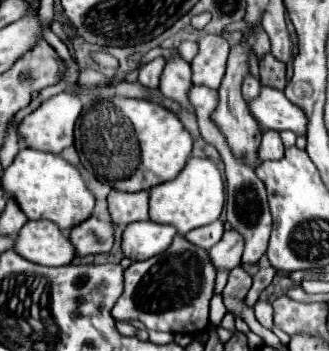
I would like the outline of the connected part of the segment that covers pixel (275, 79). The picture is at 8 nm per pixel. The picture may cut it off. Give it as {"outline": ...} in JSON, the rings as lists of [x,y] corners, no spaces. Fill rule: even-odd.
{"outline":[[[266,54],[260,60],[260,82],[264,86],[284,90],[286,84],[288,84],[288,80],[286,80],[286,64],[274,60],[272,54]]]}

